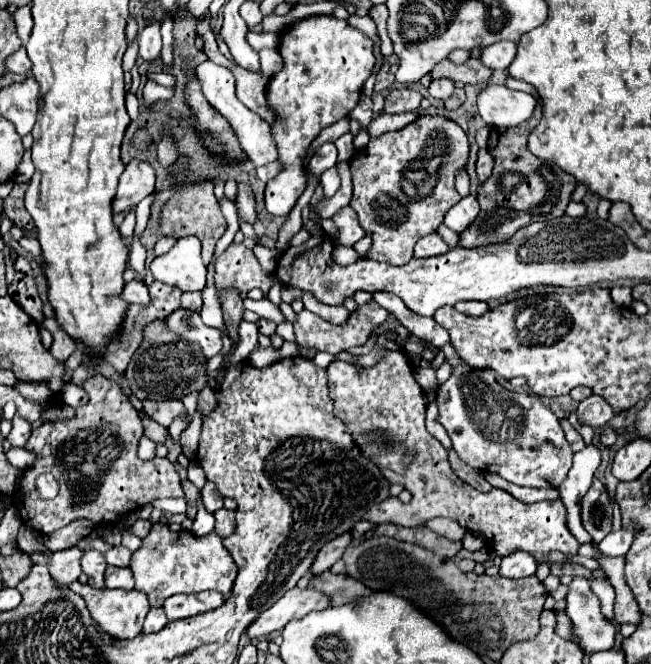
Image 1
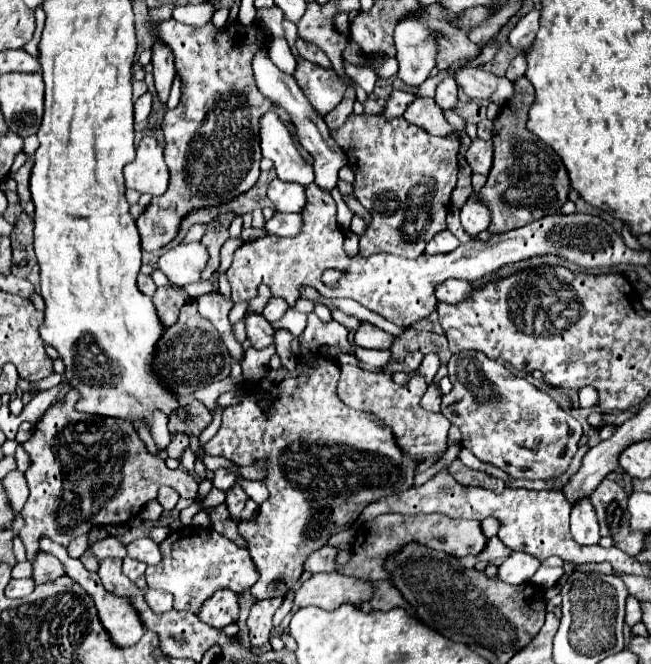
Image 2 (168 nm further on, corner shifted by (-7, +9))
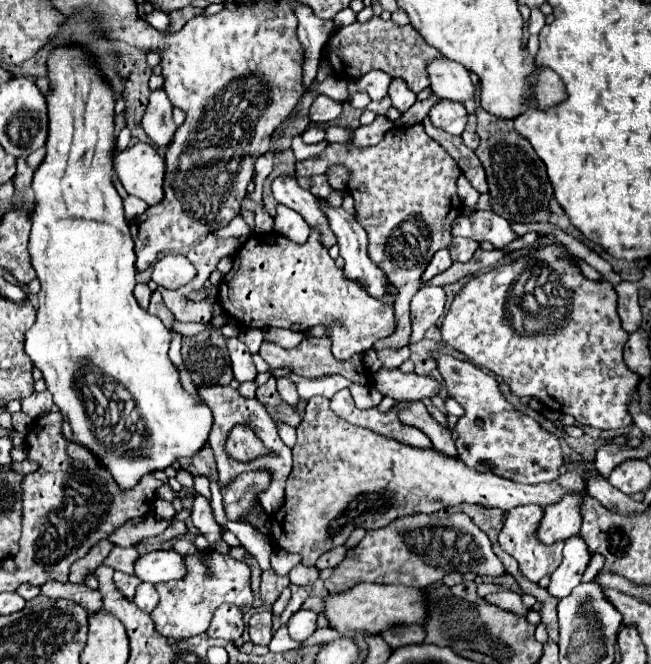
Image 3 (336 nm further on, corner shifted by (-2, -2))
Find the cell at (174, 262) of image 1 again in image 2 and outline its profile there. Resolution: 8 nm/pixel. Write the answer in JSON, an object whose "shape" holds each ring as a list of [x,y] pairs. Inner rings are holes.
{"shape":[[[201,243],[175,245],[167,249],[159,259],[159,269],[167,275],[167,279],[179,287],[199,281],[201,271],[205,269],[209,259],[207,249]]]}

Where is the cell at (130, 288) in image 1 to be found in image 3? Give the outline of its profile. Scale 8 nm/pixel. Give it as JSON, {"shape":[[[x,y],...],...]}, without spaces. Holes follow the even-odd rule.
{"shape":[[[136,284],[136,288],[134,288],[134,296],[136,296],[136,300],[138,300],[138,304],[140,304],[142,308],[148,308],[150,294],[152,294],[152,290],[150,290],[146,284]]]}

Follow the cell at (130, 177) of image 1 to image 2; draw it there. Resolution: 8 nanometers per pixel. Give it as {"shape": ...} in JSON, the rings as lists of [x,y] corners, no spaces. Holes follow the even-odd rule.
{"shape":[[[145,135],[137,145],[137,157],[125,167],[125,185],[149,195],[163,195],[169,171],[163,161],[163,149],[155,137]]]}

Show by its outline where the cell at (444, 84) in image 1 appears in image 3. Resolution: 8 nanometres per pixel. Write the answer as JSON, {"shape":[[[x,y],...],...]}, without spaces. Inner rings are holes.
{"shape":[[[440,100],[436,106],[430,110],[430,120],[436,128],[442,128],[448,134],[460,136],[466,128],[466,108],[460,102],[450,102],[450,100]]]}

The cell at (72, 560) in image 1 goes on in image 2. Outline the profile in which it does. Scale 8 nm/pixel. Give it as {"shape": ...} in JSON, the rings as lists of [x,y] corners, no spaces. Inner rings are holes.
{"shape":[[[107,537],[107,539],[103,539],[103,541],[93,545],[93,553],[95,553],[95,557],[99,561],[103,561],[107,557],[119,557],[119,559],[123,559],[127,555],[127,549],[125,549],[125,545],[119,539]]]}

